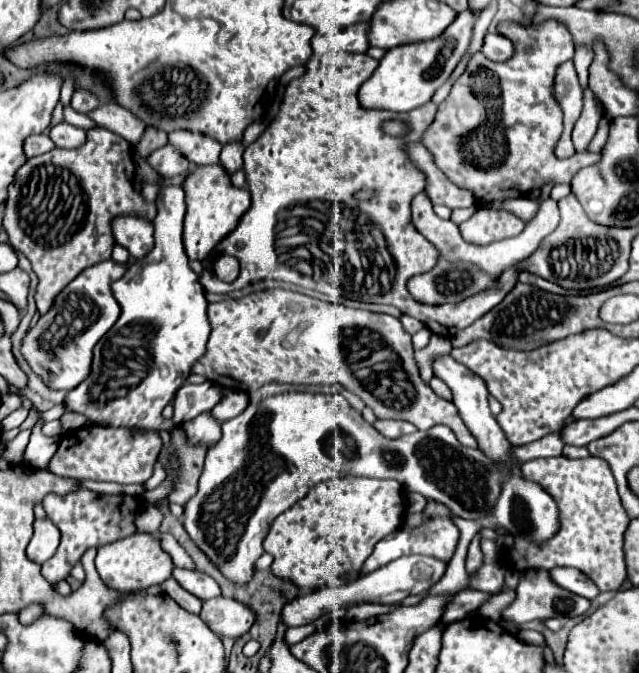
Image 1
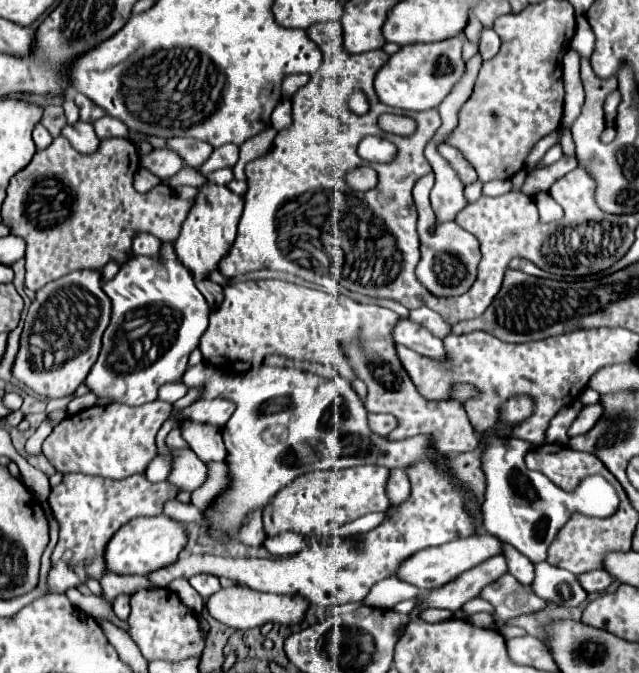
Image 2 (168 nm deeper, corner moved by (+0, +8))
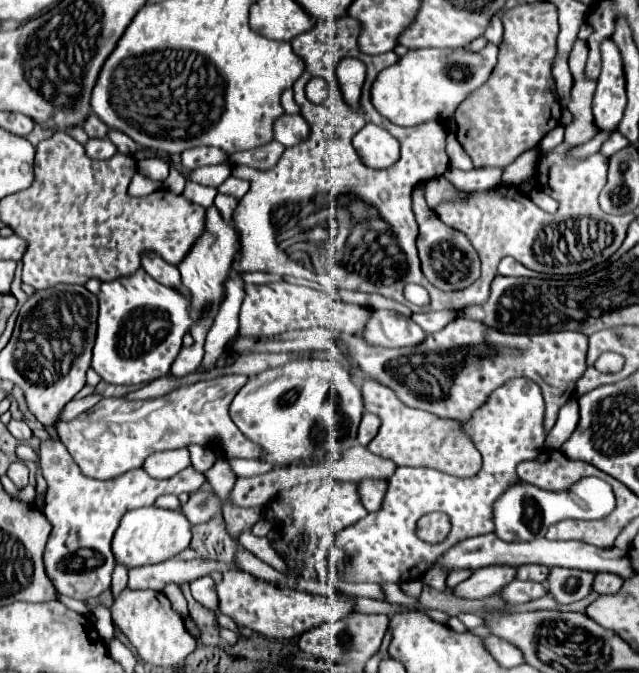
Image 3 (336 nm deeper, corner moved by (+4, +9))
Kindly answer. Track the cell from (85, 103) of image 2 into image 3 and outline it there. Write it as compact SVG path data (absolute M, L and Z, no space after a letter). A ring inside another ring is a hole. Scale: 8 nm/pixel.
M90 113L86 117L86 121L84 121L82 127L88 133L88 137L106 137L106 133L108 133L108 127L94 113Z

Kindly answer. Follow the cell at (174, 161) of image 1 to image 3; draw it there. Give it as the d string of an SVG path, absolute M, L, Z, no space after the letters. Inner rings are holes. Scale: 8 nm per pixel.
M158 157L138 161L138 173L142 173L152 181L164 181L168 177L168 171L170 171L170 165Z

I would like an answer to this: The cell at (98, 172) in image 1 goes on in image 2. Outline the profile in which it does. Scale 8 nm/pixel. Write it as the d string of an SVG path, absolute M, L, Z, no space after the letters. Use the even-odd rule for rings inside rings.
M58 136L58 138L54 138L54 142L52 142L48 148L38 150L38 152L34 154L32 162L30 162L24 170L20 170L20 172L10 180L6 200L2 202L2 222L10 228L10 232L12 232L14 236L20 236L20 238L26 240L26 282L24 282L24 284L26 284L28 290L38 292L38 290L40 290L42 286L46 286L48 282L52 282L52 280L56 280L56 278L60 278L60 276L66 276L66 274L70 274L70 272L74 272L74 270L88 270L88 268L90 268L90 270L102 270L110 260L114 260L114 262L118 262L118 264L128 262L128 260L132 258L132 238L134 238L138 232L148 232L148 234L156 236L156 238L162 240L162 242L176 242L176 238L178 238L178 234L180 234L180 228L182 228L182 224L184 224L184 220L186 220L190 208L194 206L194 200L182 200L182 198L180 198L170 186L166 186L166 184L158 184L158 186L156 186L154 190L150 190L148 194L138 194L138 192L134 190L134 186L132 186L132 176L134 176L134 172L138 170L138 166L140 166L138 150L136 150L134 142L130 142L130 140L124 140L124 138L102 140L102 146L98 148L98 152L94 152L94 154L90 154L90 156L84 156L84 154L76 152L64 136Z

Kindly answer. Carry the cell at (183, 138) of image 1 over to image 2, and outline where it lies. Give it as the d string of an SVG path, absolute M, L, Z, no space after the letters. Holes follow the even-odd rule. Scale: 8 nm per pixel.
M170 138L168 148L172 148L188 166L202 166L214 150L210 144L194 138Z

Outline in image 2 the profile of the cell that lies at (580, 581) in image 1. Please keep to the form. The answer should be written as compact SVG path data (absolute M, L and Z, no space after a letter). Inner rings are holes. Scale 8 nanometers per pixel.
M592 570L592 572L580 574L578 580L586 592L604 592L612 584L610 574L606 574L604 570Z

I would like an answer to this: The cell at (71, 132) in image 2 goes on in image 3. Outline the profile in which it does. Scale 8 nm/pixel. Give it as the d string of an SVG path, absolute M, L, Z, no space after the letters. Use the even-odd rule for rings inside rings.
M88 139L84 143L84 149L90 159L108 159L116 153L116 147L110 139Z

